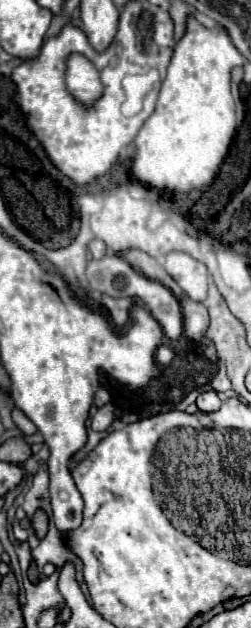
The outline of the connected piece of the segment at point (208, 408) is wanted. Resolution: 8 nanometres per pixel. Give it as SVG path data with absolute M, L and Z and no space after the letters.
M206 391L206 393L198 395L196 405L198 405L198 409L200 409L200 411L204 411L204 413L214 413L214 411L218 411L218 409L220 409L222 401L220 401L220 397L218 397L218 393L216 393L216 391Z

